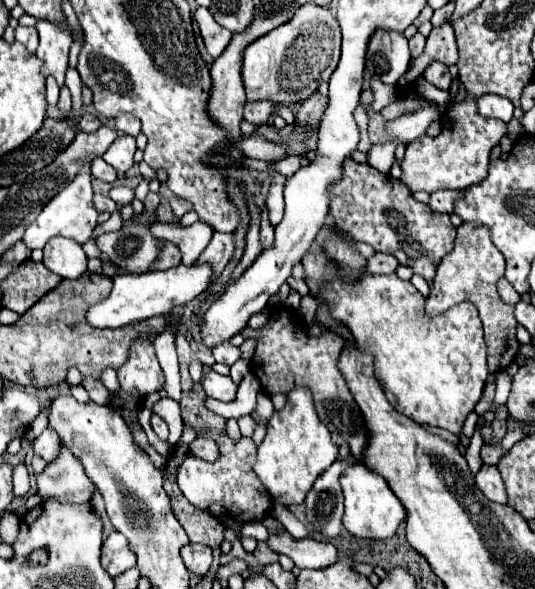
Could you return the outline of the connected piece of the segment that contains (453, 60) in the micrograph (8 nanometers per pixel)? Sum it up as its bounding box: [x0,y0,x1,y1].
[400,23,458,85]

